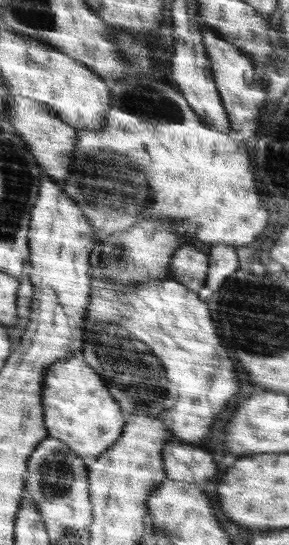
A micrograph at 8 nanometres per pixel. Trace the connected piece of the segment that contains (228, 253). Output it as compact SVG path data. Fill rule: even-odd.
M216 243L211 245L210 252L207 255L210 257L210 270L207 274L205 286L214 292L238 270L236 247Z

